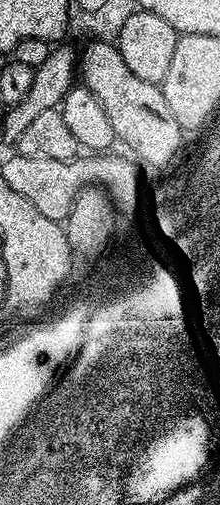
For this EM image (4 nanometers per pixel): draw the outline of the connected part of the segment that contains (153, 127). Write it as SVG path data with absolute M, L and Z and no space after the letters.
M91 41L84 47L77 63L77 73L82 84L105 107L105 115L109 115L109 123L113 123L113 131L120 142L124 141L140 162L147 165L167 165L179 153L179 136L181 130L177 119L169 111L169 103L165 103L165 95L159 85L145 83L145 79L137 79L125 59L121 59L121 51L107 41Z

